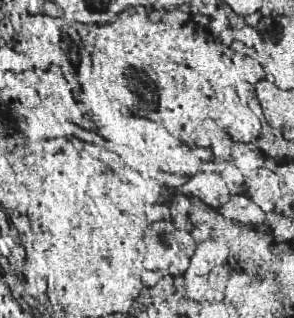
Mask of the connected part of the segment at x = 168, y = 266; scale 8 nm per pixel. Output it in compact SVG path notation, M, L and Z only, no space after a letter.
M160 220L150 224L144 246L144 266L148 270L180 276L188 268L196 240L190 232L176 228L170 220Z

